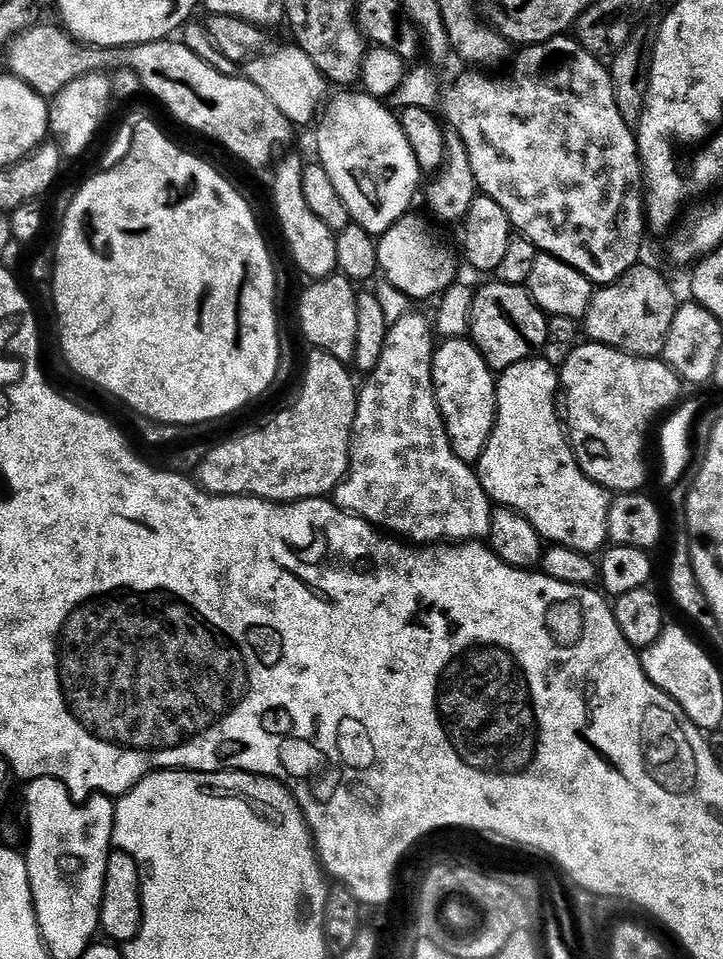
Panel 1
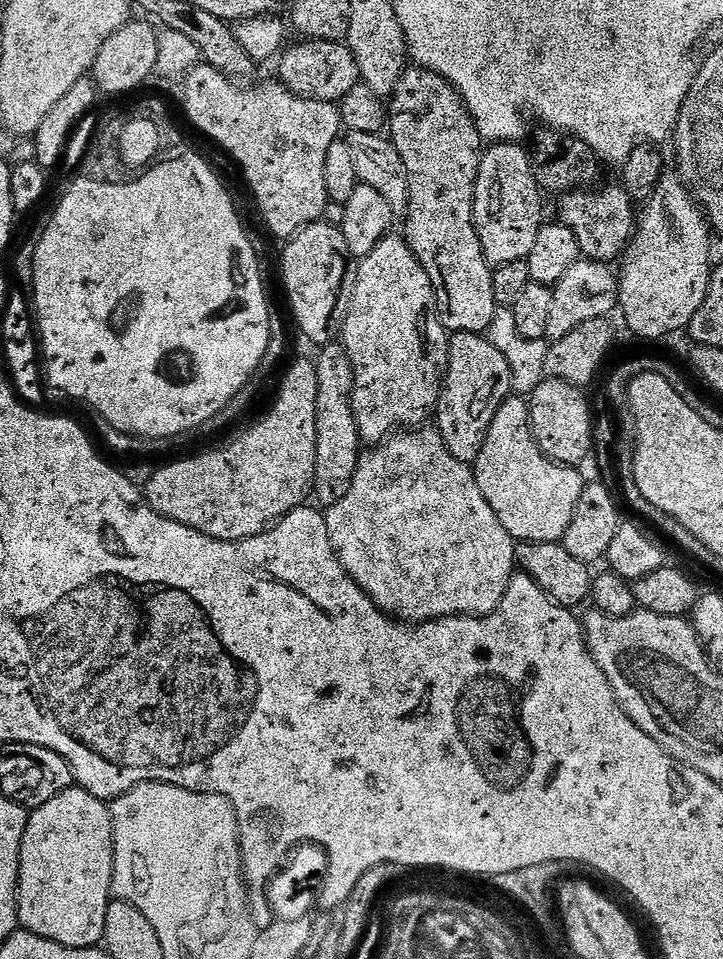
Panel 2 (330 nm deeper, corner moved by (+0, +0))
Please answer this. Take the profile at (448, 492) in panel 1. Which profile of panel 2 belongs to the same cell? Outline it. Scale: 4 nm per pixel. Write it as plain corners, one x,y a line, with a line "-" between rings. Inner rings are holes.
424,426
419,430
401,430
389,436
384,443
369,447
360,457
358,470
354,474
354,482
350,482
350,490
346,498
342,498
337,504
327,509
324,521
344,570
351,574
355,584
379,606
385,616
414,624
423,624
425,620
441,620
443,616
489,616
504,600
508,583
512,581
517,571
516,544
512,535
506,530
506,526
498,522
498,514
490,510
490,502
486,502
478,486
475,471
469,465
458,462
458,458
450,454
439,431
435,427
428,427

